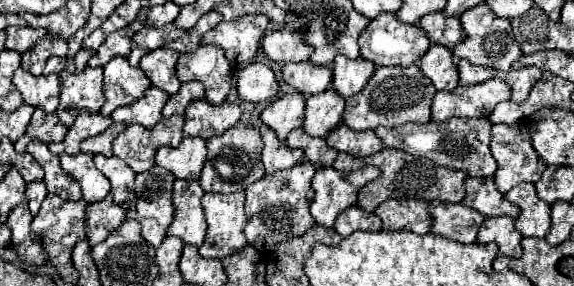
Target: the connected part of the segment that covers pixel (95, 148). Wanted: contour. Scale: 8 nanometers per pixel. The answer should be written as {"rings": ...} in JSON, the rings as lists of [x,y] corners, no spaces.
{"rings":[[[112,124],[108,130],[104,130],[102,134],[98,134],[96,138],[86,138],[80,144],[82,152],[90,152],[90,154],[102,154],[106,158],[112,156],[112,140],[126,128],[126,124]]]}

